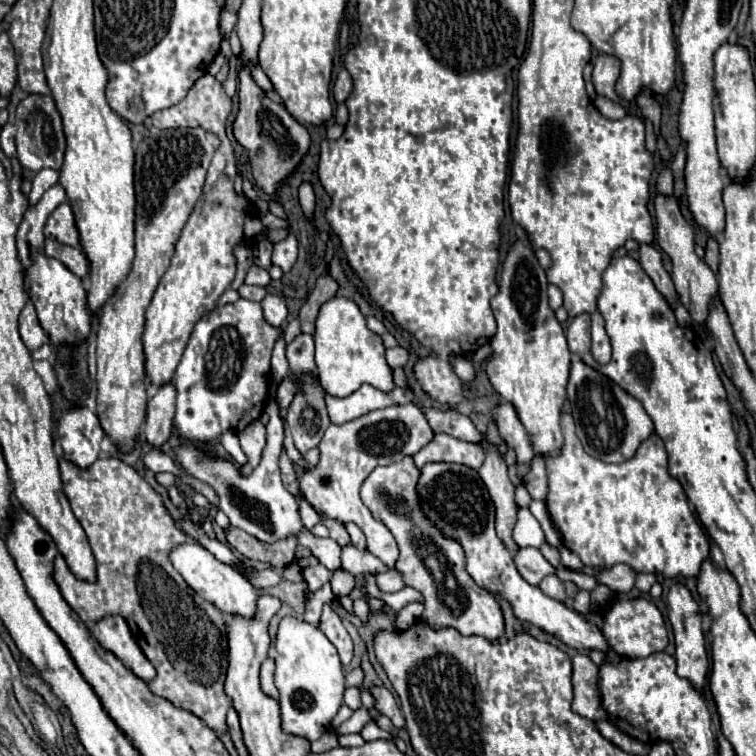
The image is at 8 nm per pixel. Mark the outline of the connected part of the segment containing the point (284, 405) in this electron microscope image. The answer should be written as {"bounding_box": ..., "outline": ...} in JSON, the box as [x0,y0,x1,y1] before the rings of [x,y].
{"bounding_box":[277,376,297,418],"outline":[[[287,376],[287,378],[281,382],[279,390],[277,390],[277,404],[279,404],[279,408],[281,408],[281,418],[287,416],[287,408],[289,408],[289,404],[291,404],[293,400],[295,390],[297,390],[297,384]]]}

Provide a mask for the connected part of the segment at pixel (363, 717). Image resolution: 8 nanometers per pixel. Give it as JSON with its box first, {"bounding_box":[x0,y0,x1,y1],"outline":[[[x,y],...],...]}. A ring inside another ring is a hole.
{"bounding_box":[335,708,371,736],"outline":[[[359,708],[359,710],[355,710],[355,712],[353,712],[353,716],[351,716],[349,720],[345,720],[345,722],[335,730],[335,734],[337,734],[337,736],[341,736],[341,734],[361,732],[361,730],[363,730],[363,726],[365,726],[369,720],[371,720],[369,710],[367,710],[367,708]]]}

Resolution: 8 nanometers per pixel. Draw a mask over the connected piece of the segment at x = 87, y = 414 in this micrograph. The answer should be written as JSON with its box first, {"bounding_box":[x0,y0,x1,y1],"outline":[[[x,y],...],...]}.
{"bounding_box":[57,408,105,470],"outline":[[[87,408],[67,410],[59,418],[57,434],[63,446],[63,458],[83,470],[97,460],[99,446],[105,436],[97,414]]]}

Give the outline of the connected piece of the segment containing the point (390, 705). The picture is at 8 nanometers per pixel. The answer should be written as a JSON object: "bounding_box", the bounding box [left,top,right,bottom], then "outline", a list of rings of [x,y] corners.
{"bounding_box":[371,686,405,730],"outline":[[[385,686],[371,688],[371,694],[373,694],[375,700],[377,700],[377,702],[375,702],[375,708],[379,710],[379,714],[385,714],[385,716],[393,722],[393,726],[395,726],[397,730],[405,728],[405,718],[403,718],[403,714],[401,714],[401,710],[399,710],[393,694],[391,694]]]}

